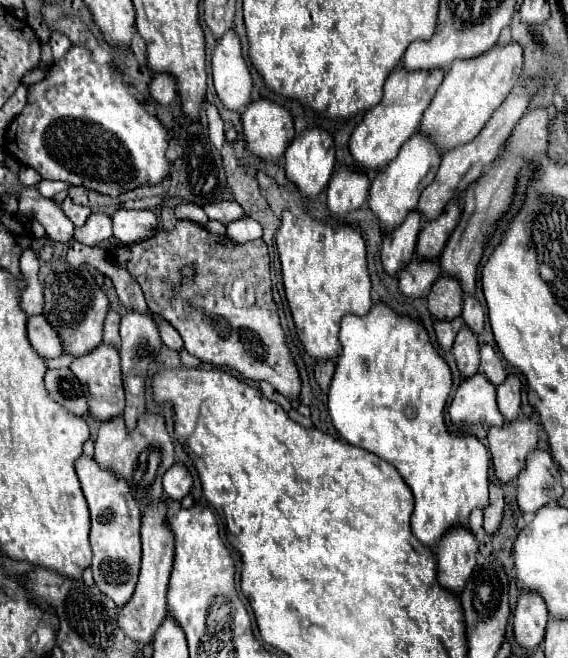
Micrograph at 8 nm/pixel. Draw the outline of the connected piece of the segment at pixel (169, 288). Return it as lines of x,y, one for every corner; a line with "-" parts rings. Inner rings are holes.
179,220
173,228
173,232
165,228
155,228
155,234
151,234
145,240
133,242
133,244
119,244
117,248
109,250
109,260
117,268
125,268
133,280
143,288
147,306
151,312
159,314
165,318
183,338
185,350
199,358
201,362
213,364
213,366
229,366
243,374
243,378
249,380
267,380
273,384
281,394
291,398
291,402
297,400
301,382
299,382
299,372
295,366
295,360
285,344
285,334
279,324
279,314
277,306
271,298
271,280
269,280
269,256
267,256
267,246
263,240
253,240
247,244
233,244
225,236
213,236
209,234
203,226
189,222
189,220
-
185,266
195,266
195,278
185,280
181,270
-
251,270
251,284
255,288
255,304
249,308
237,308
231,302
231,284
237,278
245,278
245,272

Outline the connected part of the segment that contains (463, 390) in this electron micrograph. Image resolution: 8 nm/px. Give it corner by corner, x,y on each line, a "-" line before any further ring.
479,372
461,382
451,406
449,406
453,430
467,432
471,426
495,426
505,424
495,402
495,386

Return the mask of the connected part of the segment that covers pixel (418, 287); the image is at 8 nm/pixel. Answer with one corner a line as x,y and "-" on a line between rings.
413,258
411,264
399,274
399,290
405,298
423,298
429,292
431,284
437,280
437,276
437,262
419,262

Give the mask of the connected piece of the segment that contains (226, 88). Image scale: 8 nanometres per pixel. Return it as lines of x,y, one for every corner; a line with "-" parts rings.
227,32
217,40
213,52
213,82
227,110
241,114
251,104
251,72
241,56
241,42
235,32

